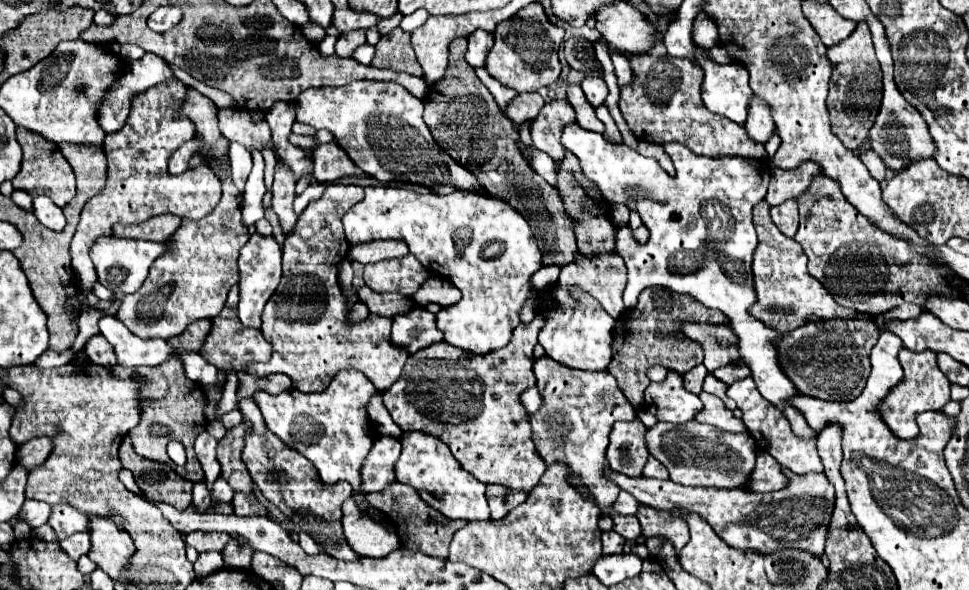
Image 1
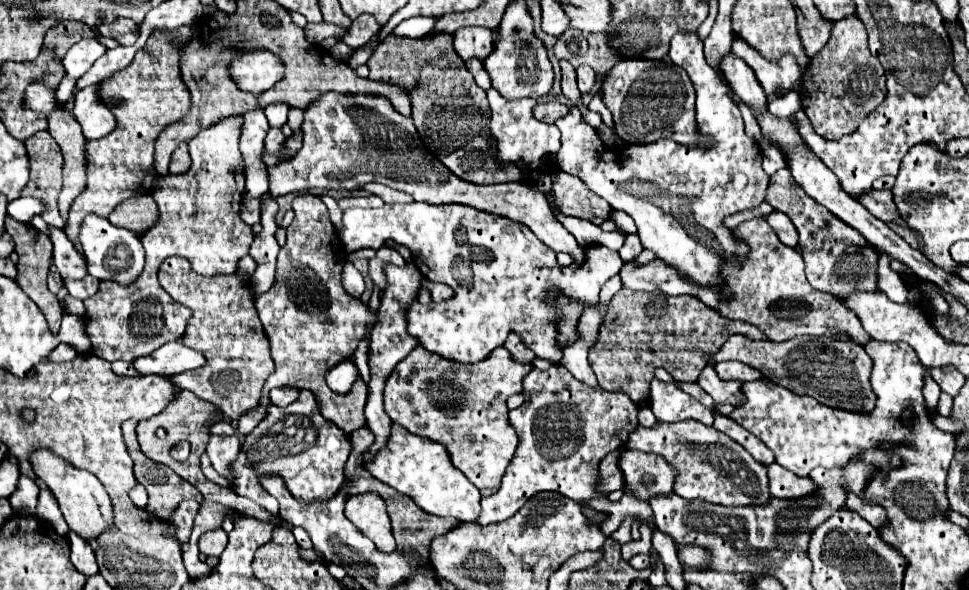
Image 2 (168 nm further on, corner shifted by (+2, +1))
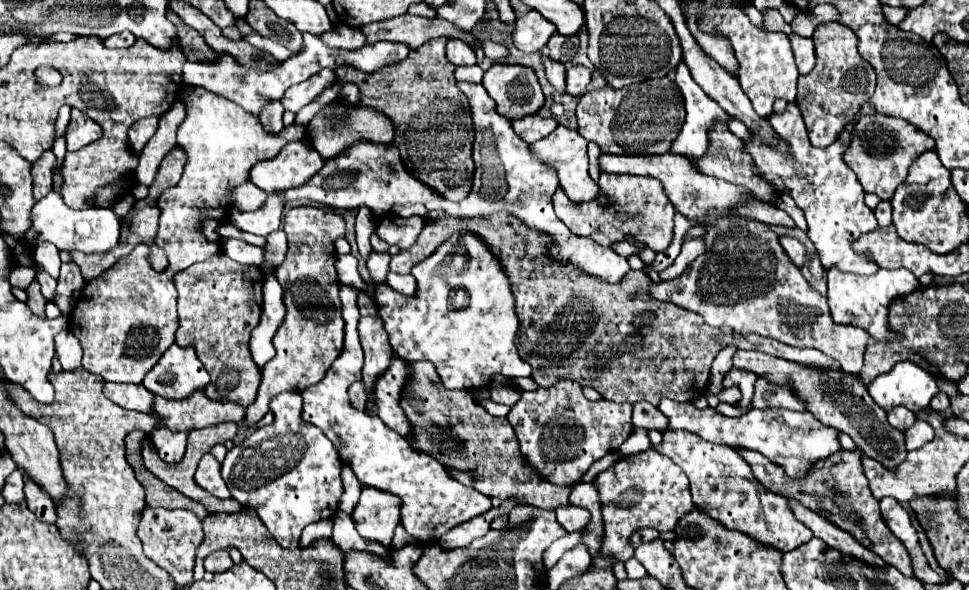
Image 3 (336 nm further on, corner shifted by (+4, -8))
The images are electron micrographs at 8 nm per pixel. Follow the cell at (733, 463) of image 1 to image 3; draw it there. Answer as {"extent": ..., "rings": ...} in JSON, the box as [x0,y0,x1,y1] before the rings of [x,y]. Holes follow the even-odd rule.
{"extent":[653,431,813,553],"rings":[[[665,431],[663,443],[653,449],[665,453],[673,463],[677,463],[685,471],[685,475],[691,481],[691,495],[695,507],[711,519],[725,525],[727,529],[741,531],[761,545],[781,549],[781,553],[793,551],[813,537],[811,529],[797,521],[797,517],[793,517],[789,501],[785,501],[785,497],[781,495],[769,493],[753,477],[749,463],[745,463],[735,449],[709,443],[685,431]]]}

